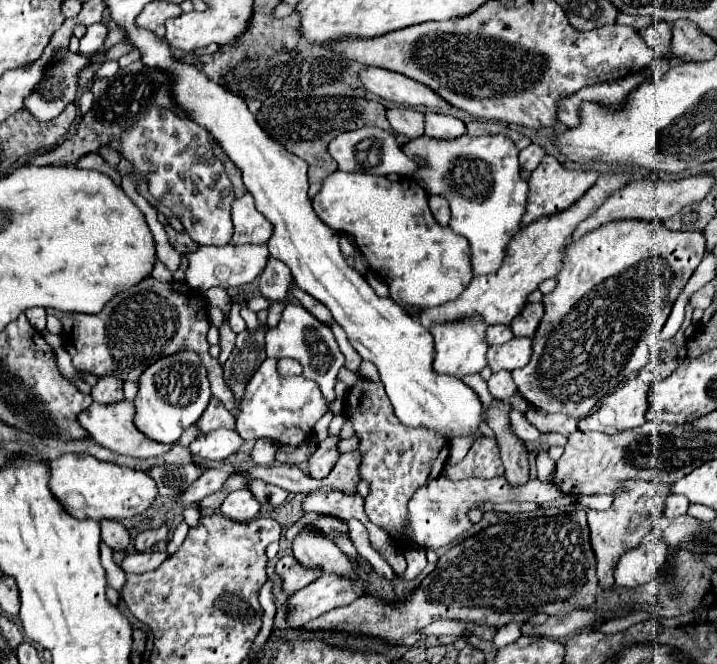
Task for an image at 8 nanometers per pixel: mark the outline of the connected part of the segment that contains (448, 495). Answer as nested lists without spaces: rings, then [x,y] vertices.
[[[443,476],[435,478],[433,482],[425,484],[421,490],[417,490],[413,494],[413,498],[409,500],[409,522],[407,522],[407,538],[401,546],[407,546],[407,542],[411,546],[417,548],[433,548],[439,550],[443,546],[449,546],[453,542],[457,542],[471,526],[473,522],[467,518],[469,510],[475,510],[481,502],[511,502],[511,500],[525,500],[525,502],[553,502],[563,498],[565,492],[561,492],[555,484],[543,484],[541,480],[529,480],[523,486],[509,486],[507,480],[503,476],[499,478],[489,478],[489,480],[481,480],[481,478],[469,478],[469,480],[459,480],[459,482],[449,482]]]

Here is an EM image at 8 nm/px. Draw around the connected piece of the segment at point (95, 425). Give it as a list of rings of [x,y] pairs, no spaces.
[[[121,400],[121,402],[109,404],[109,406],[101,406],[101,404],[93,402],[93,406],[89,410],[79,414],[79,422],[93,436],[93,440],[97,444],[101,444],[103,448],[109,448],[111,452],[117,452],[117,454],[125,454],[125,456],[133,456],[133,458],[157,458],[157,456],[167,454],[173,448],[173,444],[155,442],[155,440],[147,438],[143,432],[139,432],[137,426],[133,424],[133,416],[135,416],[133,402]]]

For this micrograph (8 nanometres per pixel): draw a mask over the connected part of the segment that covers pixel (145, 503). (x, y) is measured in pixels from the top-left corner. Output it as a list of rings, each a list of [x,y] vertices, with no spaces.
[[[63,454],[49,464],[49,488],[57,502],[77,520],[125,520],[147,510],[157,498],[157,484],[142,470],[99,462],[89,454]]]

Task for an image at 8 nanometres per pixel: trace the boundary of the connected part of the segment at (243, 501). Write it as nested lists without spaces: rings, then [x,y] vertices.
[[[247,490],[231,492],[221,506],[223,516],[227,516],[231,520],[239,520],[239,522],[255,518],[259,514],[259,510],[261,510],[261,504],[255,500],[253,494],[247,494]]]

